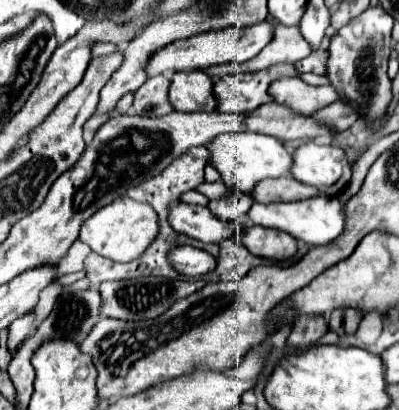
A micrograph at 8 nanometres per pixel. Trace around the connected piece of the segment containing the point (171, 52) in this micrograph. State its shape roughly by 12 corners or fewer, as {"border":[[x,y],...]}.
{"border":[[272,25],[218,29],[164,45],[148,77],[246,63]]}

